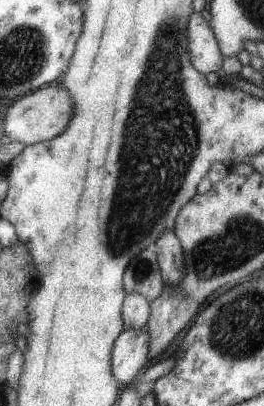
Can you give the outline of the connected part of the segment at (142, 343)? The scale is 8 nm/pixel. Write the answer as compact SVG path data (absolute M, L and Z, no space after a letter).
M145 327L126 328L116 340L112 351L112 371L121 386L132 386L139 382L141 369L149 359L151 335Z

